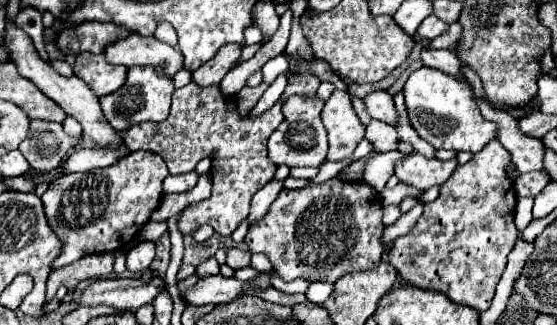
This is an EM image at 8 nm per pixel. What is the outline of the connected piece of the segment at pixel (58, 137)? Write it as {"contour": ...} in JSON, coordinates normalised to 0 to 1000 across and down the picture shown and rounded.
{"contour":[[[59,366],[48,428],[34,446],[52,508],[66,526],[92,526],[117,495],[127,458],[149,434],[149,415],[124,422],[110,378],[92,378],[77,366]]]}

